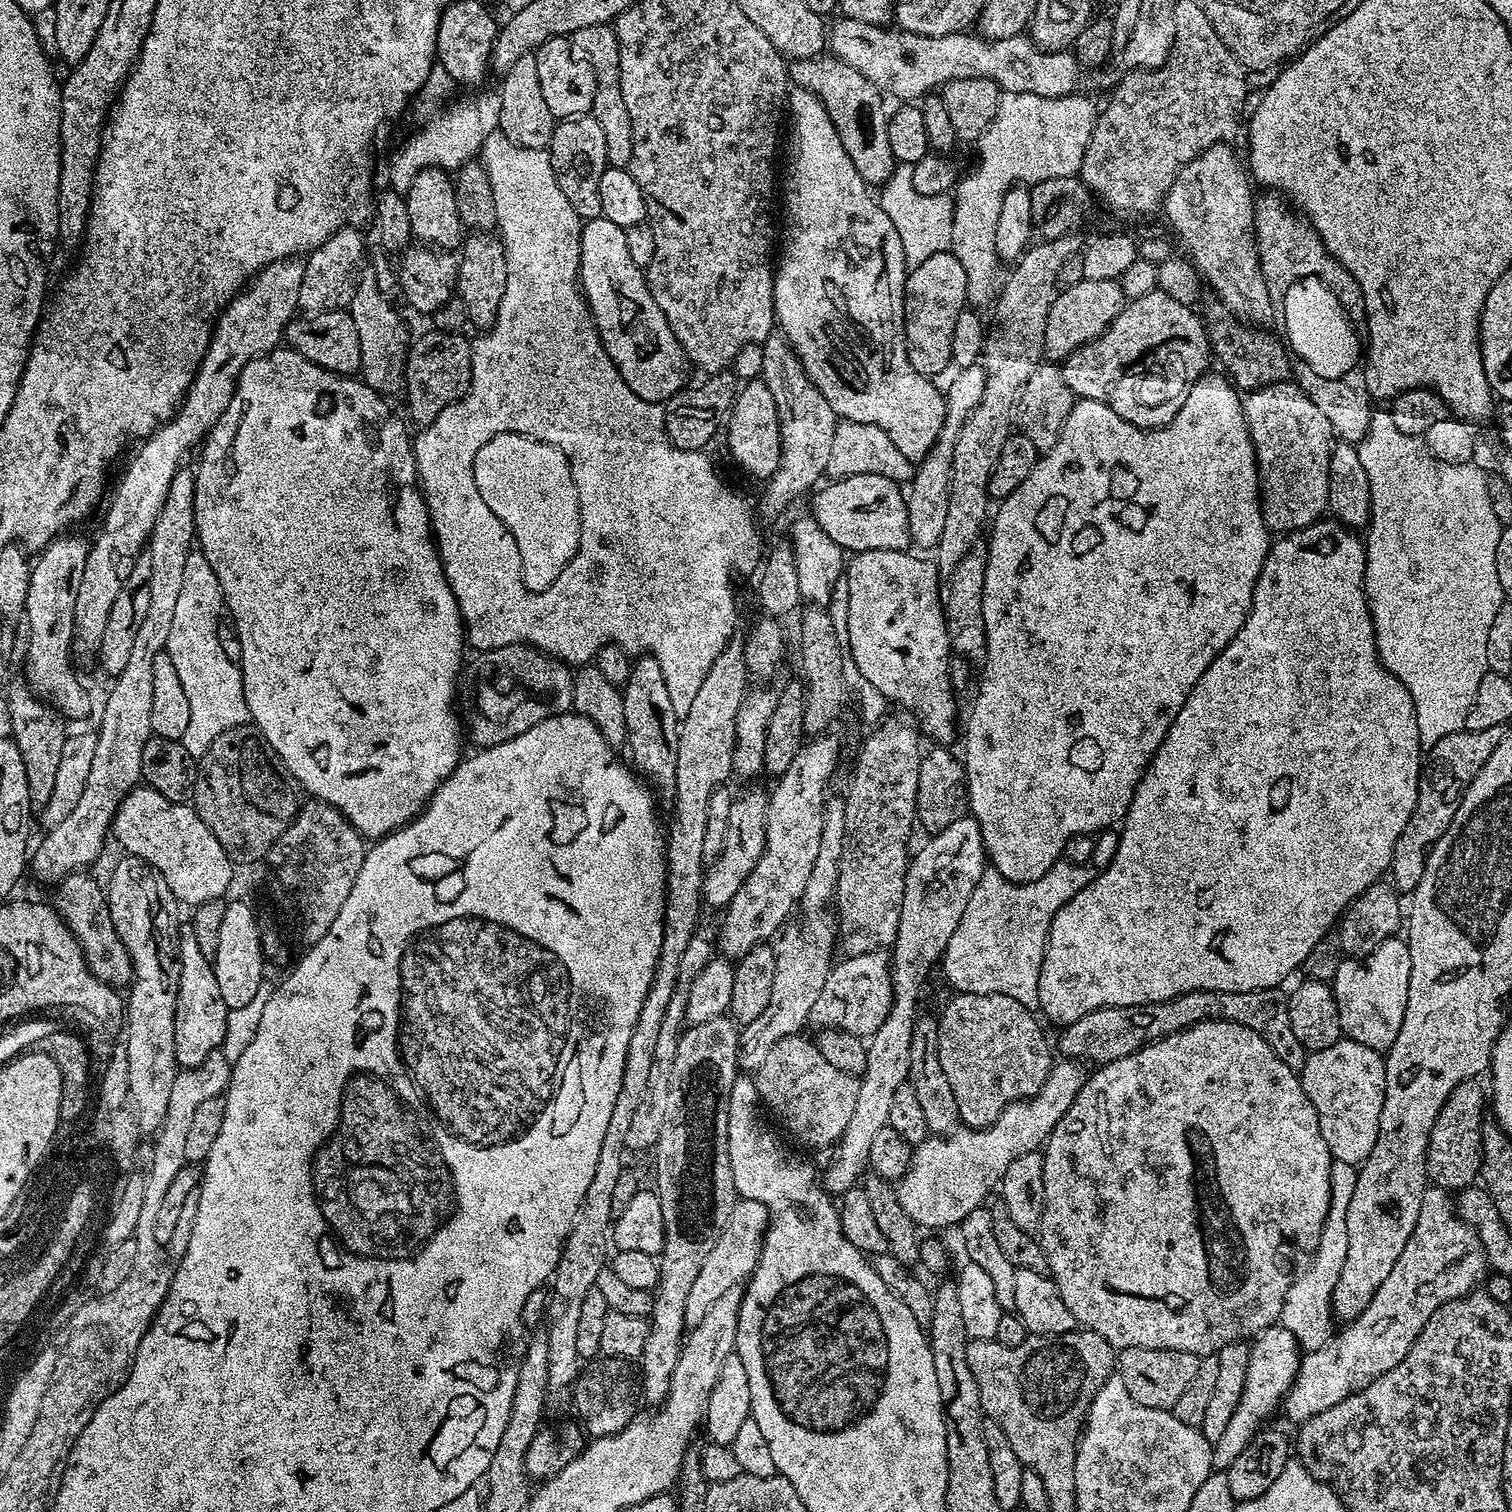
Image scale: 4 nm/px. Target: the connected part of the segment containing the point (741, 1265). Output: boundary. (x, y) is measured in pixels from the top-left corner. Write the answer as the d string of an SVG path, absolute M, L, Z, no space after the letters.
M743 1198L737 1199L734 1210L730 1210L730 1218L726 1218L726 1226L722 1226L718 1234L718 1242L714 1242L714 1250L710 1250L706 1262L702 1262L702 1271L692 1283L690 1294L686 1294L684 1323L689 1329L698 1326L698 1322L706 1318L706 1310L710 1310L714 1301L722 1294L726 1294L730 1286L743 1285L752 1275L756 1263L760 1261L769 1223L769 1205Z

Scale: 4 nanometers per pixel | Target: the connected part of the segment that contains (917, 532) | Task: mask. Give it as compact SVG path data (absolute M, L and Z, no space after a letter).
M961 367L957 380L950 385L950 390L944 398L946 418L934 446L930 446L924 459L919 461L918 467L910 477L912 489L907 489L908 501L908 529L910 541L920 548L935 549L942 538L942 530L946 527L946 509L950 507L950 478L954 466L954 444L958 442L958 434L962 426L974 414L978 402L982 402L982 394L986 390L986 374L983 367Z

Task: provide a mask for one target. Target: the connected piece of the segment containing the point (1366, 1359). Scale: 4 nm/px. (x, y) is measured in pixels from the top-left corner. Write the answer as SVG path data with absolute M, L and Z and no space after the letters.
M1429 1185L1423 1192L1414 1234L1410 1234L1406 1246L1402 1246L1402 1254L1398 1254L1398 1262L1394 1262L1390 1275L1382 1281L1378 1290L1374 1290L1370 1306L1366 1306L1366 1310L1362 1310L1356 1320L1345 1323L1341 1332L1340 1329L1333 1331L1322 1346L1303 1353L1292 1388L1282 1401L1282 1412L1290 1419L1303 1422L1314 1418L1322 1414L1322 1410L1330 1410L1330 1406L1342 1402L1342 1398L1350 1398L1350 1394L1360 1391L1382 1374L1386 1374L1386 1370L1394 1370L1394 1366L1398 1366L1398 1362L1402 1362L1402 1358L1410 1354L1410 1346L1414 1346L1418 1334L1422 1334L1422 1326L1430 1322L1434 1310L1438 1310L1446 1302L1462 1298L1485 1279L1489 1266L1482 1242L1476 1231L1465 1220L1460 1219L1453 1201L1450 1196L1448 1200L1448 1196L1445 1189Z

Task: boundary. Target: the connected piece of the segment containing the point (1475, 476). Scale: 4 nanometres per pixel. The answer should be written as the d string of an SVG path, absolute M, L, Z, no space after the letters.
M1376 410L1372 413L1372 421L1368 433L1364 435L1358 447L1358 458L1362 460L1363 469L1369 475L1370 502L1372 503L1371 520L1366 525L1366 543L1364 546L1364 593L1368 599L1368 609L1372 615L1374 638L1376 639L1376 653L1380 656L1380 663L1385 670L1394 674L1410 690L1410 698L1414 702L1414 714L1418 718L1418 738L1421 749L1432 748L1446 734L1454 734L1464 728L1466 714L1470 714L1470 706L1474 702L1474 694L1478 694L1478 682L1482 682L1484 675L1489 672L1486 666L1486 637L1490 625L1498 615L1498 610L1506 603L1502 585L1498 582L1498 569L1494 566L1494 553L1498 547L1498 534L1501 524L1494 518L1494 509L1490 506L1488 493L1488 476L1482 469L1476 468L1475 463L1462 466L1450 466L1450 462L1438 462L1430 454L1423 439L1419 436L1402 434L1394 421L1390 419L1387 410Z

